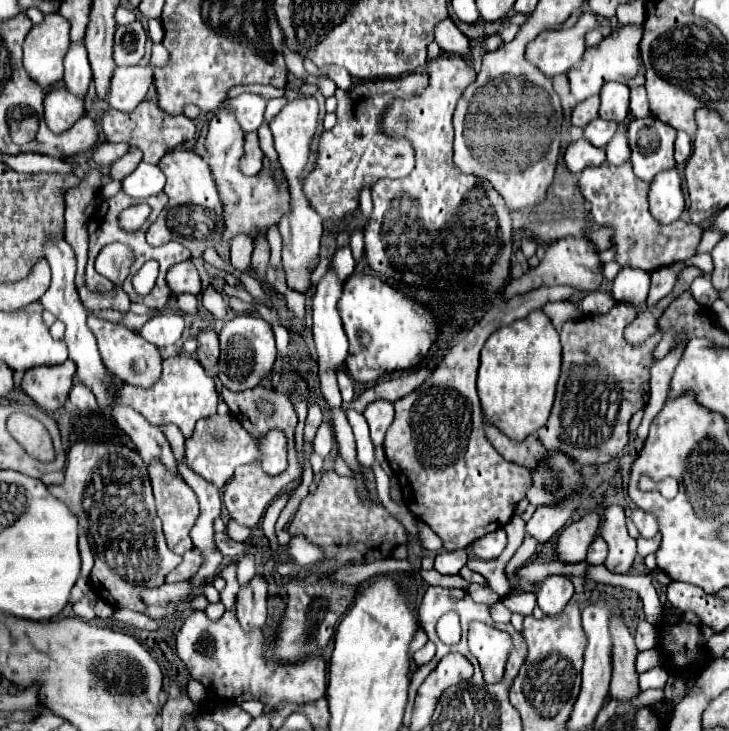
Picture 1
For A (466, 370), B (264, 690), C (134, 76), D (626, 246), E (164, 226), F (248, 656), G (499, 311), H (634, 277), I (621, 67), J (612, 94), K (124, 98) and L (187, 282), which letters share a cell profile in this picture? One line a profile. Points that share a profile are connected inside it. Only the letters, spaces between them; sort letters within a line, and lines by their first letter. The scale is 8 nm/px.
A G
B F
C K
D
E
H
I
J
L

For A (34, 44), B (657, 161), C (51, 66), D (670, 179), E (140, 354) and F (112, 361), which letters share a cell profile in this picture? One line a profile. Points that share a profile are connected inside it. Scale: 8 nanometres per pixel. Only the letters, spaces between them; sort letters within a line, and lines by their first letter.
A C
B
D
E F

